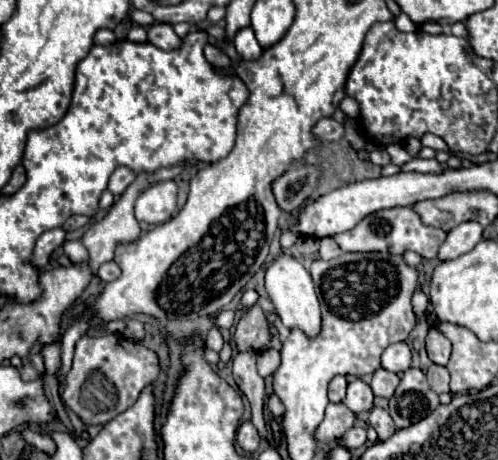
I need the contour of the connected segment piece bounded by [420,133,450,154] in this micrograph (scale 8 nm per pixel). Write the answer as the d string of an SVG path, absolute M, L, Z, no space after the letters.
M427 133L421 138L420 141L422 143L422 146L424 147L430 147L435 151L444 151L450 154L449 148L444 140L439 138L438 136L435 136L434 134Z

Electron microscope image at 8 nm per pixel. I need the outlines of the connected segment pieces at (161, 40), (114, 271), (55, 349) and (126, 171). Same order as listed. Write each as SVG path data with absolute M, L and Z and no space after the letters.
M155 22L147 28L147 42L161 48L161 50L177 50L181 48L181 38L175 34L173 26L169 24L161 24L161 22Z
M111 260L111 262L107 262L107 264L101 264L99 266L99 270L97 270L97 274L99 274L99 278L101 280L105 280L105 282L111 282L111 280L115 280L115 278L119 278L119 274L121 274L121 268Z
M47 344L43 348L43 358L45 358L45 368L49 374L55 374L59 364L61 364L61 344Z
M119 166L111 178L109 178L109 190L115 194L115 196L121 196L125 192L125 188L135 180L135 174L131 172L131 168L123 168Z

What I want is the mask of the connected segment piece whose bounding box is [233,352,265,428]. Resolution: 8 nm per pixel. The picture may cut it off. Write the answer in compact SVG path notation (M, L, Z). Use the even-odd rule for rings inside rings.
M243 352L233 358L233 378L243 396L247 396L251 408L253 408L253 424L257 428L265 428L261 410L263 410L263 400L265 400L265 382L257 372L255 366L255 352Z

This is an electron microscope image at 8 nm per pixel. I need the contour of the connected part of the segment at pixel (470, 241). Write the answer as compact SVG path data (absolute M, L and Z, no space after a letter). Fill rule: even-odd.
M463 222L459 224L457 228L453 228L449 234L447 234L446 240L441 245L439 250L439 260L454 260L469 252L479 240L481 240L481 224L475 224L475 222Z

